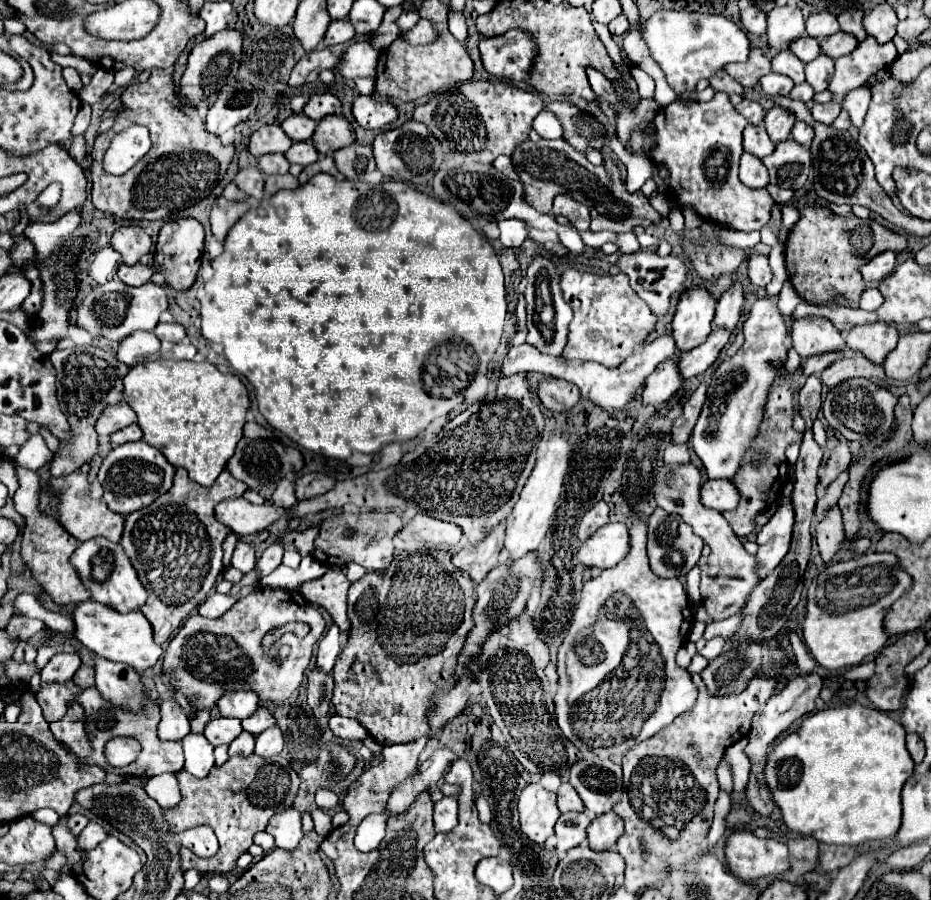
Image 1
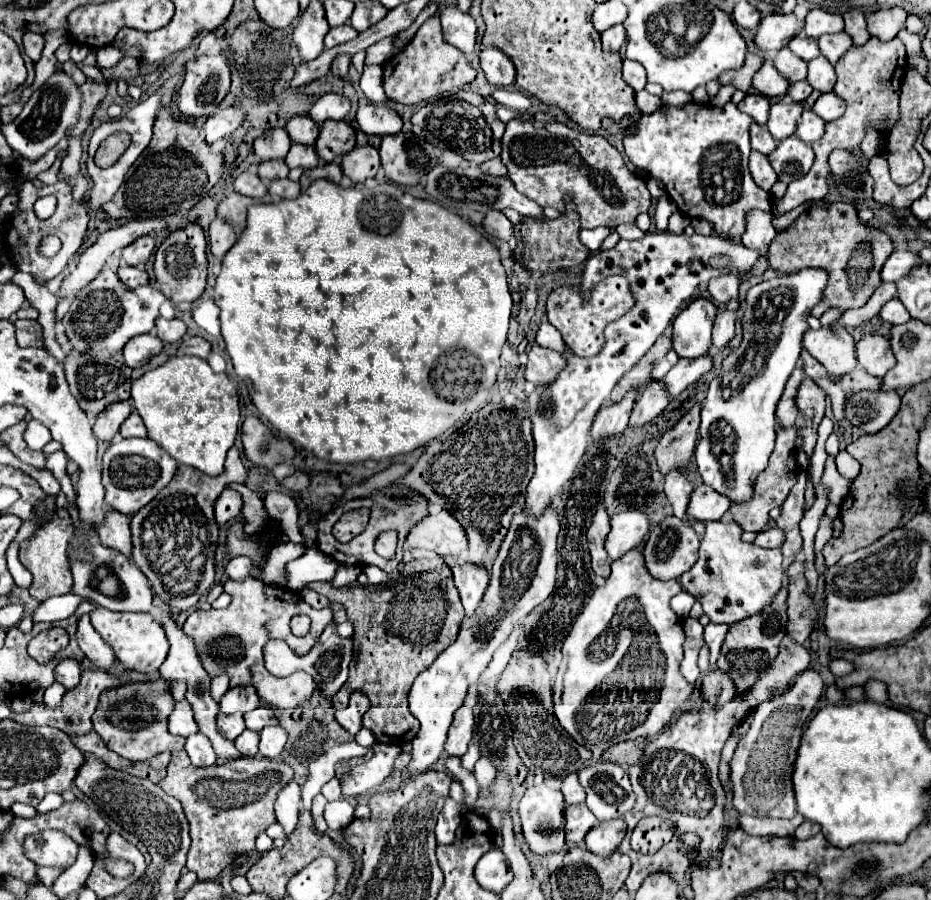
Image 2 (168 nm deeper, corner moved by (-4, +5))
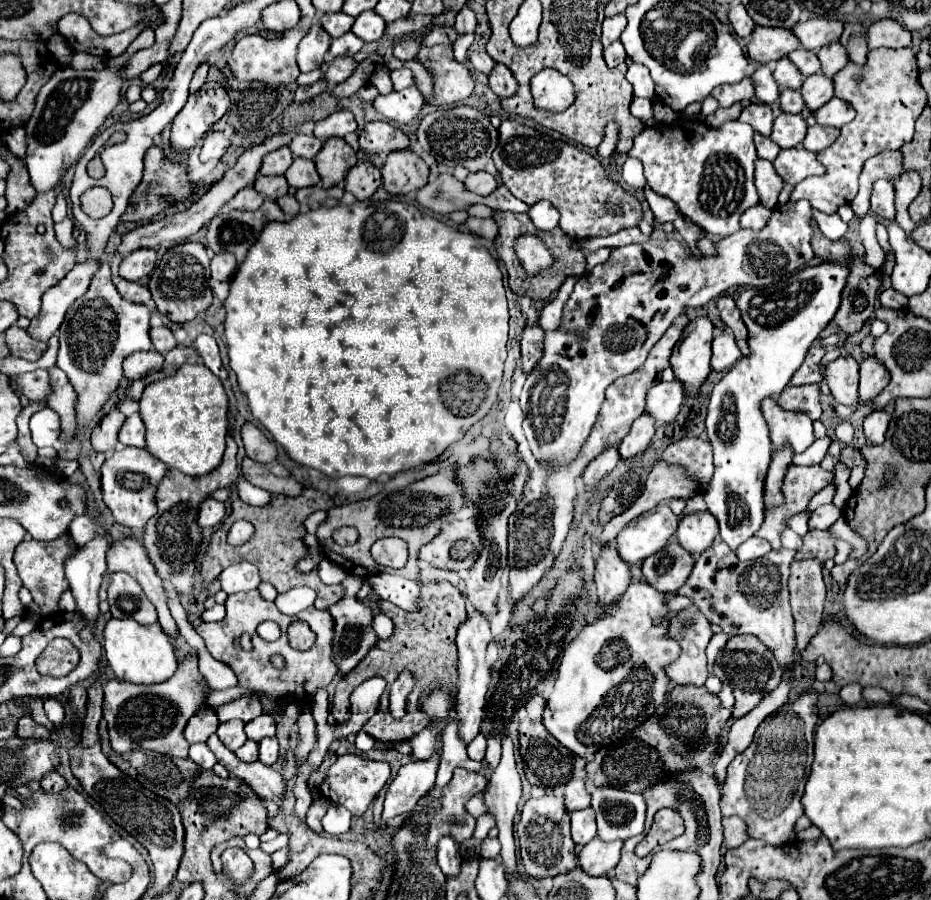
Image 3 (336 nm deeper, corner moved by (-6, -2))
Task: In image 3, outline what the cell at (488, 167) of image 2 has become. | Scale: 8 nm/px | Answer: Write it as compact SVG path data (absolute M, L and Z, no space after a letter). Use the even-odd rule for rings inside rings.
M478 171L478 173L470 173L470 175L466 177L464 185L466 185L470 191L478 193L478 195L490 195L490 193L498 187L498 181L496 181L492 175Z

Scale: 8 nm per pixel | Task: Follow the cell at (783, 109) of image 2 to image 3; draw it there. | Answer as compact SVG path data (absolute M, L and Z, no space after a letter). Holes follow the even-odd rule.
M782 113L774 119L774 127L772 127L772 135L770 139L780 145L782 149L790 149L796 147L798 143L802 143L802 139L806 137L806 121L802 115L788 115Z

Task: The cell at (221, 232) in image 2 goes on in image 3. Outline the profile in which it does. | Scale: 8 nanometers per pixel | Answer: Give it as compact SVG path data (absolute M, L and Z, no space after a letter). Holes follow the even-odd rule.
M220 251L212 257L212 263L210 263L210 271L212 271L212 277L218 279L218 281L228 281L232 277L232 273L236 271L238 263L236 263L236 257L230 253L230 251Z

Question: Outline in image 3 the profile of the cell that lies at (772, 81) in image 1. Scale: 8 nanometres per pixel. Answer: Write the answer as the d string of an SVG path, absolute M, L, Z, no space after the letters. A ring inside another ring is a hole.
M762 65L760 69L756 69L752 73L752 81L754 81L754 89L756 89L756 99L760 103L774 103L780 97L780 87L776 83L776 79L772 79L772 71Z

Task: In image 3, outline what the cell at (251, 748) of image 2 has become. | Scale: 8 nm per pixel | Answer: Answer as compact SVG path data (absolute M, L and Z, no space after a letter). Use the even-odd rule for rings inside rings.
M246 741L238 751L236 751L238 759L250 763L250 761L256 761L258 759L258 743L256 741Z

